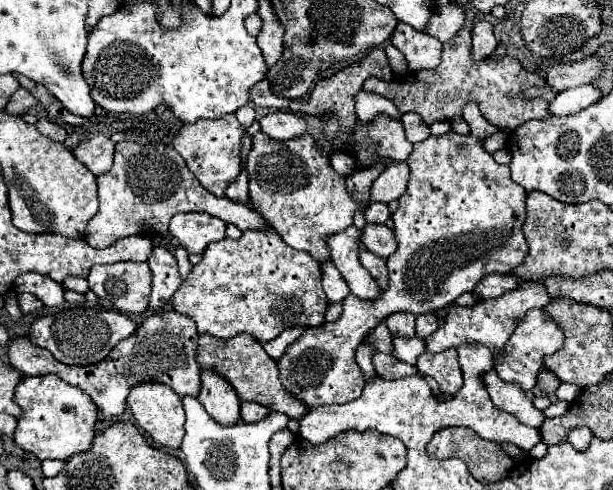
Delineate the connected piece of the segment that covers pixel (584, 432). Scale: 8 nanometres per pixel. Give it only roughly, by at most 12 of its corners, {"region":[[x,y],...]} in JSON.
{"region":[[587,426],[569,430],[569,440],[577,450],[585,450],[591,442]]}

